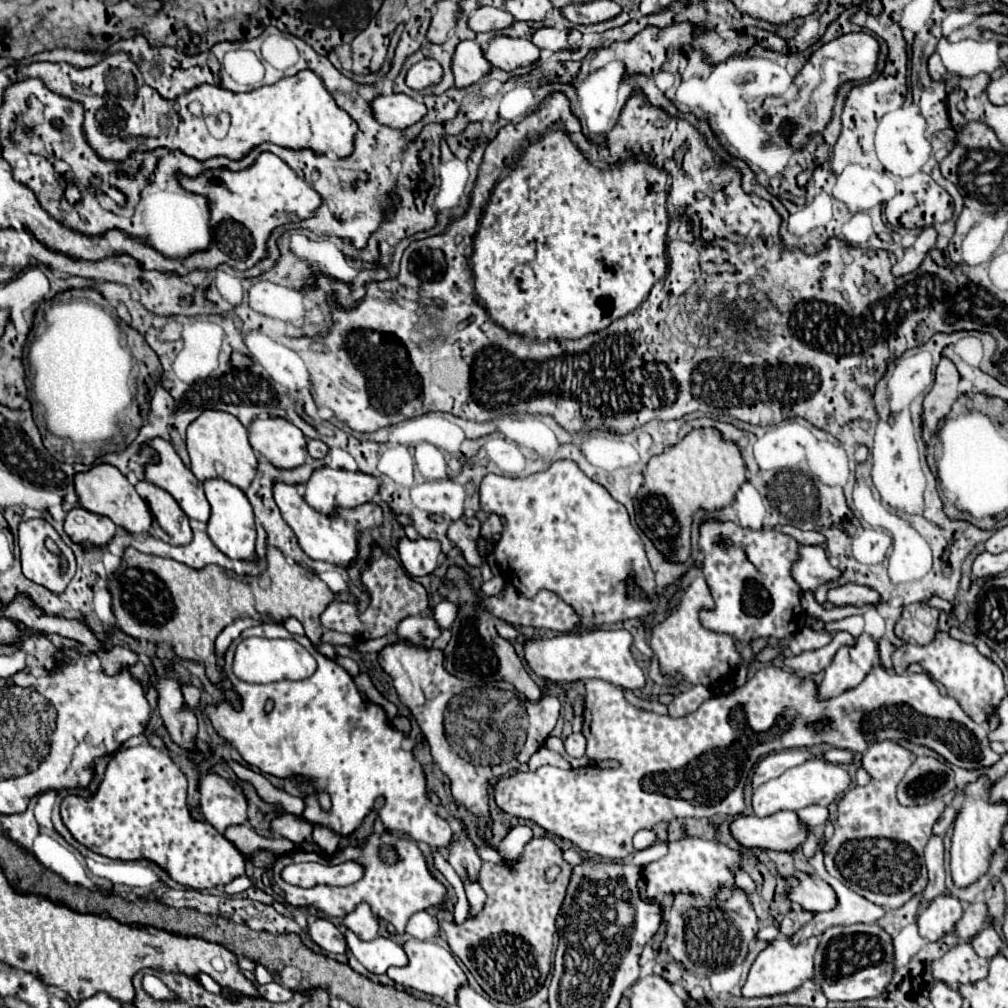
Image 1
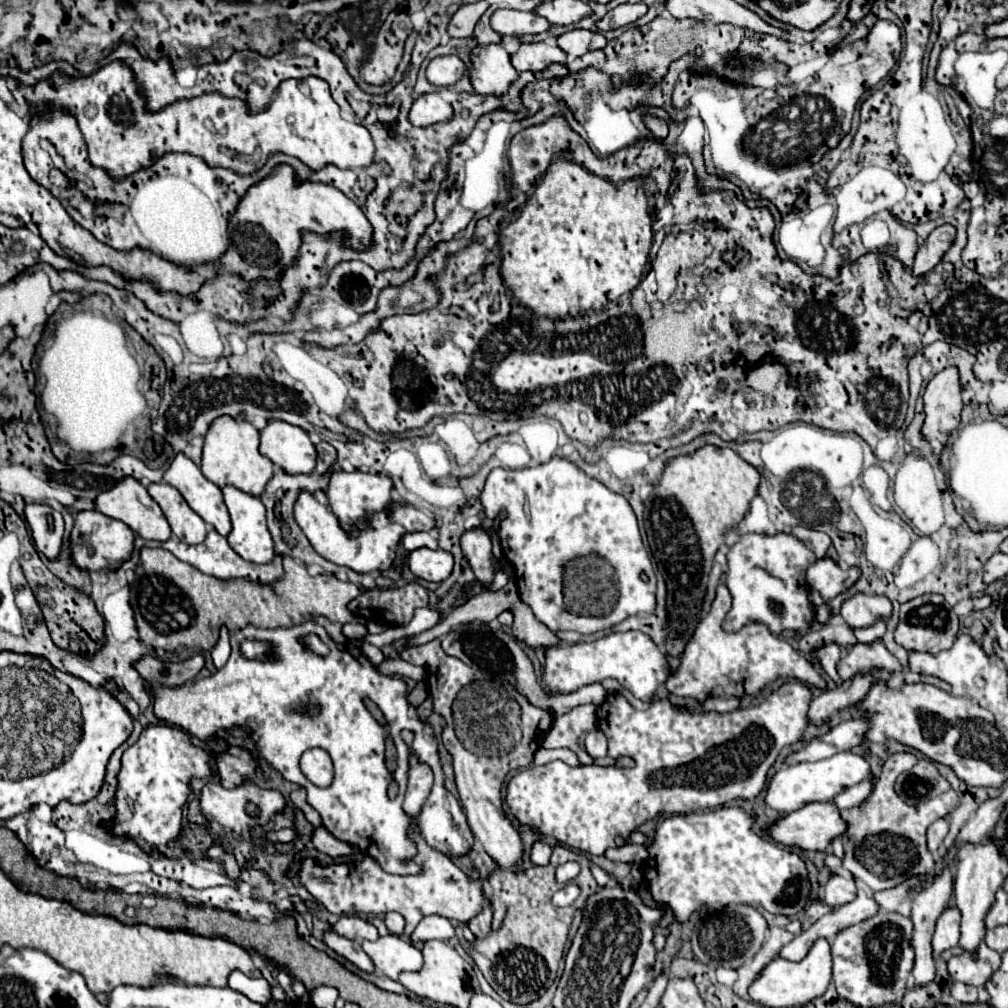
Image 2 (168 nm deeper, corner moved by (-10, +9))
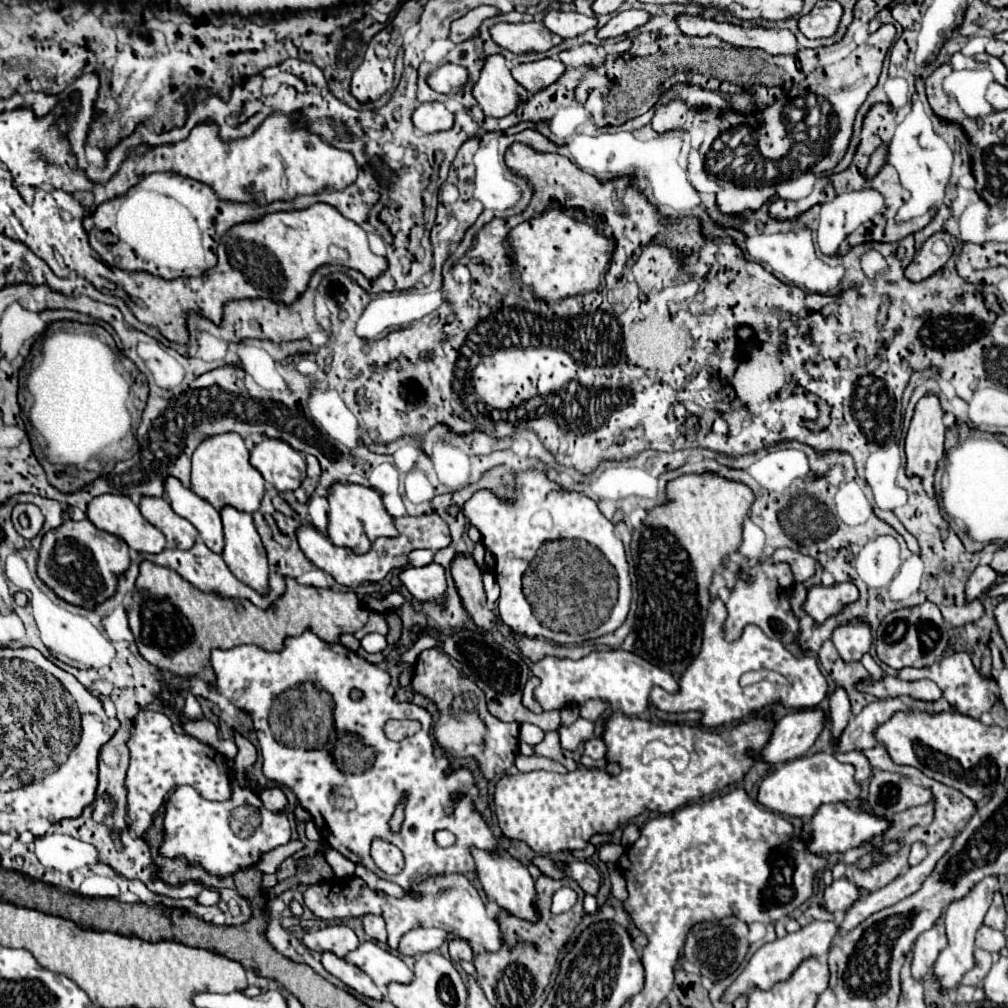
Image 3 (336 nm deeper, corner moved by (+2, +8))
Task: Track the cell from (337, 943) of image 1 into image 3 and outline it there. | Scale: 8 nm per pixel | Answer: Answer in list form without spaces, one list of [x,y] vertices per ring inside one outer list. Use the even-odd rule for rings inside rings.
[[[323,951],[323,953],[321,953],[321,963],[323,963],[323,967],[325,967],[331,975],[339,977],[345,985],[349,985],[351,989],[355,989],[357,993],[367,995],[367,997],[373,997],[373,999],[381,999],[381,997],[383,997],[383,993],[381,993],[381,991],[377,989],[377,985],[369,979],[369,975],[365,975],[361,969],[357,969],[357,965],[349,963],[347,959],[337,957],[337,955],[331,953],[331,951]]]

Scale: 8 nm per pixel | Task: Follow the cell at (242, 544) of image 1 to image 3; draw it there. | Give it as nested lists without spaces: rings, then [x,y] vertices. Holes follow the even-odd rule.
[[[227,505],[221,509],[221,519],[223,519],[223,531],[225,531],[225,549],[221,555],[227,563],[227,567],[245,585],[253,587],[259,593],[267,593],[267,573],[269,573],[267,555],[265,555],[261,537],[253,525],[251,513],[245,513],[245,511],[239,511],[239,509]]]

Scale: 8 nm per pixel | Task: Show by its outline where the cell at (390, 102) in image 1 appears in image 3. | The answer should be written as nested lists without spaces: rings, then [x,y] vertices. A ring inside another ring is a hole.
[[[427,101],[413,111],[413,125],[423,133],[445,131],[453,125],[453,113],[439,101]]]

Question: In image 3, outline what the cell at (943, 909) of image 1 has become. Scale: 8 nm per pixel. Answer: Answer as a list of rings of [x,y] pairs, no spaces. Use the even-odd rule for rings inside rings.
[[[937,923],[929,931],[921,933],[915,941],[915,955],[911,963],[911,973],[913,977],[921,979],[927,971],[931,971],[933,963],[937,961],[937,955],[941,949],[947,945],[947,935],[945,935],[945,925]]]

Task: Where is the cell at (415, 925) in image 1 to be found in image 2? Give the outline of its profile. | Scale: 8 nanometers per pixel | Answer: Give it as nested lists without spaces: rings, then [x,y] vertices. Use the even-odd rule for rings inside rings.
[[[427,916],[411,934],[413,942],[427,942],[427,940],[449,940],[455,936],[455,928],[447,918],[441,916]]]

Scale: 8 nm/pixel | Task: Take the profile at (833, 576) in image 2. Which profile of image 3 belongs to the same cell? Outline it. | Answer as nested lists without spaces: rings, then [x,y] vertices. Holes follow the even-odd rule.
[[[851,581],[845,583],[835,583],[831,587],[825,587],[823,583],[809,587],[807,591],[807,601],[805,601],[805,611],[817,621],[825,621],[831,615],[837,615],[847,603],[857,601],[859,591]]]

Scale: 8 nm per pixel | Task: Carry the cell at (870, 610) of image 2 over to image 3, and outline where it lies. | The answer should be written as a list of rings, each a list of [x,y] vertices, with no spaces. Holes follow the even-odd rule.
[[[853,621],[839,625],[833,631],[831,641],[835,643],[843,661],[859,661],[871,645],[871,625],[867,621]]]

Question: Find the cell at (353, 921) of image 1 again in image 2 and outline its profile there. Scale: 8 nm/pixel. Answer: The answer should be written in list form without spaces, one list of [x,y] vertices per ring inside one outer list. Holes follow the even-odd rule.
[[[341,916],[337,924],[333,924],[333,930],[339,936],[345,936],[349,940],[377,940],[377,928],[359,916]]]

